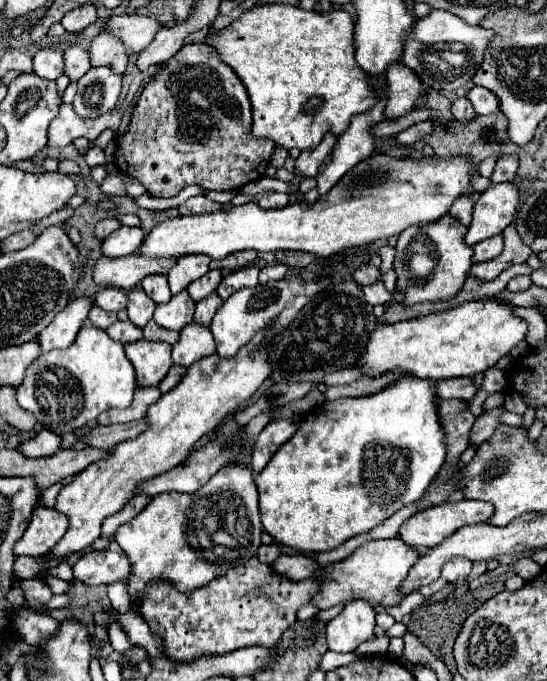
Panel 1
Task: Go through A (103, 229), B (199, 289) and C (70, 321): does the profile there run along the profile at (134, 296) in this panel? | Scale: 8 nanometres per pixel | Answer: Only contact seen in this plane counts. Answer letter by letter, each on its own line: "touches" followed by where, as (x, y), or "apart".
A: apart
B: apart
C: apart

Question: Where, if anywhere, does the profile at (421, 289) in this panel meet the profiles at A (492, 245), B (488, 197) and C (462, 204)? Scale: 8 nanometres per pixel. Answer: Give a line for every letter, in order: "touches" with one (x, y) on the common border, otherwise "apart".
A: touches (471, 255)
B: touches (465, 241)
C: touches (458, 220)

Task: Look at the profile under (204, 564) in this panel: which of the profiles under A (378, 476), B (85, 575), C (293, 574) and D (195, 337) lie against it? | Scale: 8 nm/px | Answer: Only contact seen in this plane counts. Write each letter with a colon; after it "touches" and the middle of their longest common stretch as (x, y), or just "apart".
A: touches (258, 502)
B: touches (125, 556)
C: apart
D: apart

